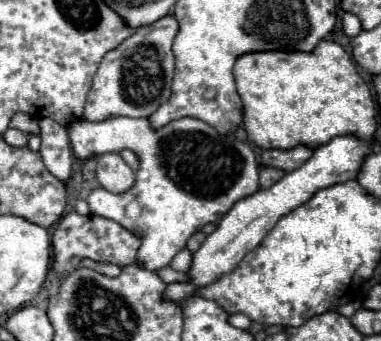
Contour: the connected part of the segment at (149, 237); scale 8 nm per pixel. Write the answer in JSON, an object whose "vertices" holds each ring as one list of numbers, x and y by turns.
{"vertices":[[116,116,106,118,102,122,76,120,72,122,72,126,68,126,68,134,72,150,78,158,90,158,92,154,122,152,122,150,132,150,138,156,140,168,136,172,136,182,130,190,126,190,124,194,112,194,104,188,94,188,86,198,86,202,92,214,110,218,142,238,136,262,146,270,160,270,168,266,170,260,186,246,186,240,194,232,198,232,204,224,210,222,216,224,222,218,222,214,226,214,232,208,234,202,258,190,258,162,252,148,246,142,236,140,232,134,220,136,210,124,198,118,172,120,160,130,152,130,148,118]]}

